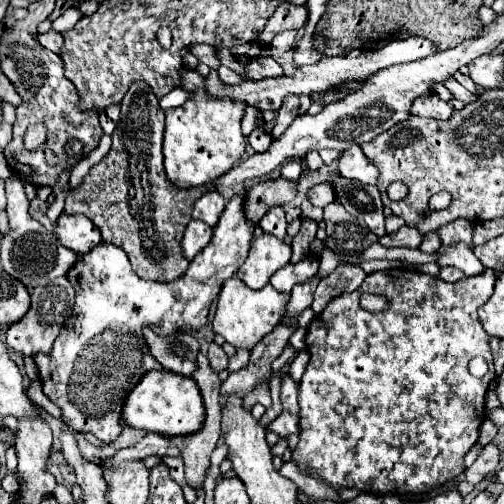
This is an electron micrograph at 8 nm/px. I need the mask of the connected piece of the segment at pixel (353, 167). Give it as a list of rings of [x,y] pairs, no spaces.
[[[353,146],[343,152],[343,156],[339,158],[339,174],[361,184],[375,184],[379,178],[377,166],[371,164],[371,160],[367,160],[359,146]]]

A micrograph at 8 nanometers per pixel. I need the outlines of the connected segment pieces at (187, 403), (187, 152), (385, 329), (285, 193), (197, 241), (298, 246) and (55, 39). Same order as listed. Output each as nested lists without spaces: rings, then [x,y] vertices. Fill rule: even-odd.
[[[165,370],[147,372],[147,376],[141,378],[125,400],[123,420],[127,426],[141,428],[145,432],[159,432],[163,436],[191,436],[199,432],[205,422],[205,406],[199,386],[193,378],[169,374]]]
[[[195,70],[183,72],[181,88],[195,92],[195,98],[181,108],[167,110],[165,122],[165,170],[167,178],[177,188],[193,188],[217,180],[227,174],[245,152],[245,136],[241,134],[241,118],[245,116],[245,102],[229,98],[213,98],[205,94],[205,78]]]
[[[393,268],[393,270],[373,272],[363,280],[363,284],[357,292],[341,294],[341,296],[333,298],[327,304],[327,308],[307,328],[307,338],[305,338],[311,360],[309,360],[307,370],[299,384],[299,444],[293,450],[293,462],[299,466],[301,474],[309,474],[311,478],[325,480],[335,490],[357,488],[357,490],[369,492],[369,494],[397,494],[397,496],[429,492],[431,488],[445,484],[445,482],[453,480],[455,476],[459,476],[463,472],[463,466],[461,466],[463,456],[471,450],[471,446],[479,438],[479,426],[483,422],[483,410],[485,410],[485,392],[489,388],[489,382],[495,378],[493,356],[489,352],[489,336],[477,318],[479,306],[483,306],[493,294],[495,280],[497,280],[497,272],[493,268],[485,268],[485,272],[477,274],[477,276],[469,276],[469,278],[465,276],[463,280],[459,280],[455,284],[437,280],[429,274],[421,274],[415,270]],[[361,294],[385,296],[389,300],[389,306],[381,312],[367,312],[359,304]],[[475,356],[483,356],[489,364],[489,372],[483,378],[475,378],[469,374],[467,364]]]
[[[285,178],[263,180],[247,192],[245,214],[249,220],[259,222],[261,216],[267,212],[267,208],[283,206],[291,202],[295,196],[297,196],[297,182],[291,182]]]
[[[191,220],[187,224],[187,230],[185,230],[185,236],[183,236],[183,252],[189,260],[193,260],[193,256],[205,248],[213,238],[213,228],[207,226],[205,222],[201,220]]]
[[[301,218],[301,230],[297,232],[297,236],[293,238],[293,262],[309,256],[309,244],[315,238],[317,232],[317,222],[309,220],[309,218]]]
[[[51,29],[44,34],[39,34],[39,42],[41,46],[45,46],[47,50],[51,50],[51,52],[55,54],[60,54],[63,36],[61,33]]]

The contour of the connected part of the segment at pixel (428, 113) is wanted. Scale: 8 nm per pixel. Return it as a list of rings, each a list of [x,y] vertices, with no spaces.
[[[423,94],[413,102],[413,114],[423,118],[449,120],[453,116],[453,108],[435,94]]]

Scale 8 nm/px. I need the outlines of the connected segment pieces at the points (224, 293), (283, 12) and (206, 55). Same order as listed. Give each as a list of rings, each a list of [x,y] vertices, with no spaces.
[[[233,276],[225,280],[225,284],[221,286],[217,298],[217,310],[213,318],[213,330],[215,334],[221,334],[225,342],[233,344],[235,348],[251,350],[265,334],[269,334],[281,322],[287,302],[289,302],[289,294],[277,292],[271,284],[267,284],[261,290],[251,290],[239,278]]]
[[[281,4],[271,22],[265,26],[265,32],[261,34],[259,42],[269,46],[271,40],[283,32],[283,30],[299,30],[307,24],[307,8],[305,6],[293,6],[293,4]]]
[[[199,44],[199,46],[193,46],[191,50],[189,50],[199,62],[203,62],[203,64],[207,64],[209,68],[219,68],[221,66],[221,62],[219,62],[219,58],[217,58],[217,52],[215,52],[215,48],[213,46],[209,46],[209,44]]]

